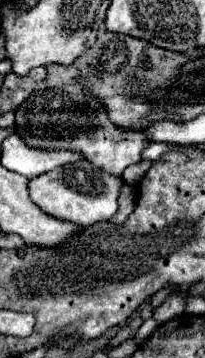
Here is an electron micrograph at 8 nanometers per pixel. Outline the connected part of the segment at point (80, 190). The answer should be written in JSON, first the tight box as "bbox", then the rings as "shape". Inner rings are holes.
{"bbox":[29,160,123,226],"shape":[[[87,160],[73,162],[51,172],[45,172],[29,182],[31,200],[47,214],[75,222],[79,226],[91,226],[103,220],[109,220],[119,210],[119,196],[123,190],[123,178],[113,176]]]}

